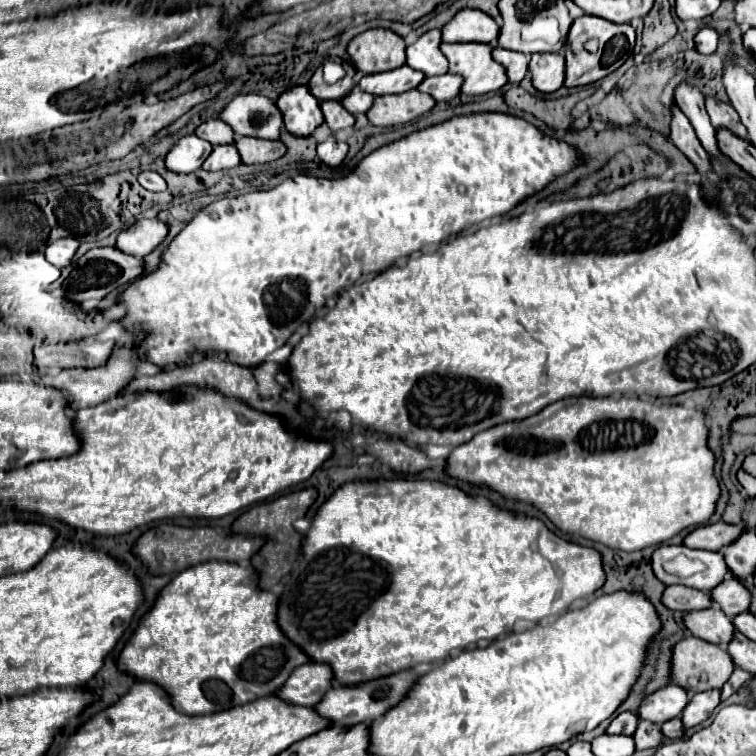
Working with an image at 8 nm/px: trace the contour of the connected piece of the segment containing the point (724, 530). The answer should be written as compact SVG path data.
M717 522L717 524L695 528L693 532L689 532L683 538L683 544L687 548L701 548L701 550L721 552L737 536L741 536L741 526L731 526L731 524L725 524L725 522Z

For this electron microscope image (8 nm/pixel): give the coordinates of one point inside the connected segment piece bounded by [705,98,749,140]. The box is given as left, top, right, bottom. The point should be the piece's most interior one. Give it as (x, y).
(722, 115)

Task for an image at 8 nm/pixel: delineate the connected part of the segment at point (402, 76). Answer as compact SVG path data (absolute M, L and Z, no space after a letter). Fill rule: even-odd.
M403 64L403 66L389 70L389 72L363 76L357 86L373 96L401 94L401 92L417 88L423 78L425 78L425 74L421 74L421 72L413 70L411 66Z

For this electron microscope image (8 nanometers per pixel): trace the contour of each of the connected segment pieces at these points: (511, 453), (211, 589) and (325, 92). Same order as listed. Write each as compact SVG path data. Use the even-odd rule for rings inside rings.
M605 396L605 398L563 398L561 402L553 402L553 406L547 406L545 410L525 418L525 420L515 420L515 422L503 422L499 426L487 428L473 436L471 442L461 444L453 448L453 452L447 456L447 476L455 480L463 480L481 488L495 490L497 494L527 502L541 510L561 532L571 534L571 536L581 536L599 544L605 544L615 550L625 550L625 552L635 552L643 550L647 546L659 546L673 538L677 532L689 526L699 526L705 524L707 518L715 510L715 502L719 500L719 484L713 476L713 452L707 448L707 426L705 426L705 414L701 410L689 410L685 406L655 406L651 402L643 402L637 396Z
M225 562L191 566L173 576L159 592L151 610L139 618L137 628L117 656L117 670L139 682L157 684L181 714L213 714L271 696L285 684L293 668L309 660L281 634L281 630L277 630L273 622L273 602L277 602L277 594L257 590L257 576L251 566L225 566ZM211 680L225 684L229 696L207 696L203 688Z
M343 62L343 68L345 68L345 76L341 80L337 80L335 84L327 84L323 80L323 70L317 68L309 80L309 90L311 94L317 98L317 100L339 100L343 98L355 84L353 84L353 74L355 74L355 68L349 64L349 62Z

